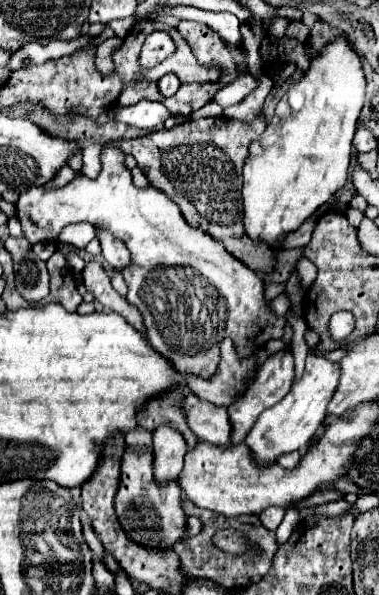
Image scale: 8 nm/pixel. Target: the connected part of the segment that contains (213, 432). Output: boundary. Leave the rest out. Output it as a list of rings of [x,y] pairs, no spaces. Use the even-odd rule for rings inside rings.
[[[185,394],[183,402],[183,412],[187,416],[187,424],[197,434],[199,440],[217,444],[217,446],[227,446],[229,444],[229,414],[227,408],[215,406],[207,400],[197,398],[195,394]]]

